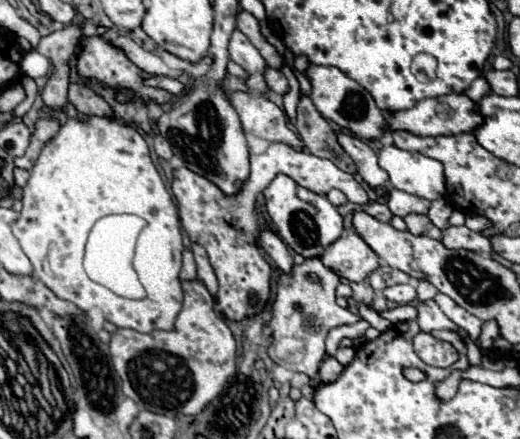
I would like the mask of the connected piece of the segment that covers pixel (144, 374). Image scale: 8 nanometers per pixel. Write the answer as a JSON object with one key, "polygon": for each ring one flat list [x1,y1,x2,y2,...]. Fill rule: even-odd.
{"polygon":[[202,280,182,282,184,306,176,318,174,330,142,334,130,328,118,328,110,338,112,364,122,378,122,392,132,398,140,410,164,416,198,414,210,400,226,389,236,370,236,342,226,320,214,312,212,294]]}

